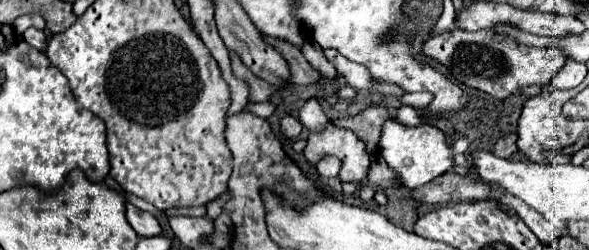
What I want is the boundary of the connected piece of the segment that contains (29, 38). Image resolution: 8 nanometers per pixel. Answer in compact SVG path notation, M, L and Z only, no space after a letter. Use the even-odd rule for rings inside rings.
M29 27L29 29L23 33L23 39L25 39L31 47L35 47L35 49L39 49L39 51L45 49L45 33L39 31L39 29L35 29L35 27Z

